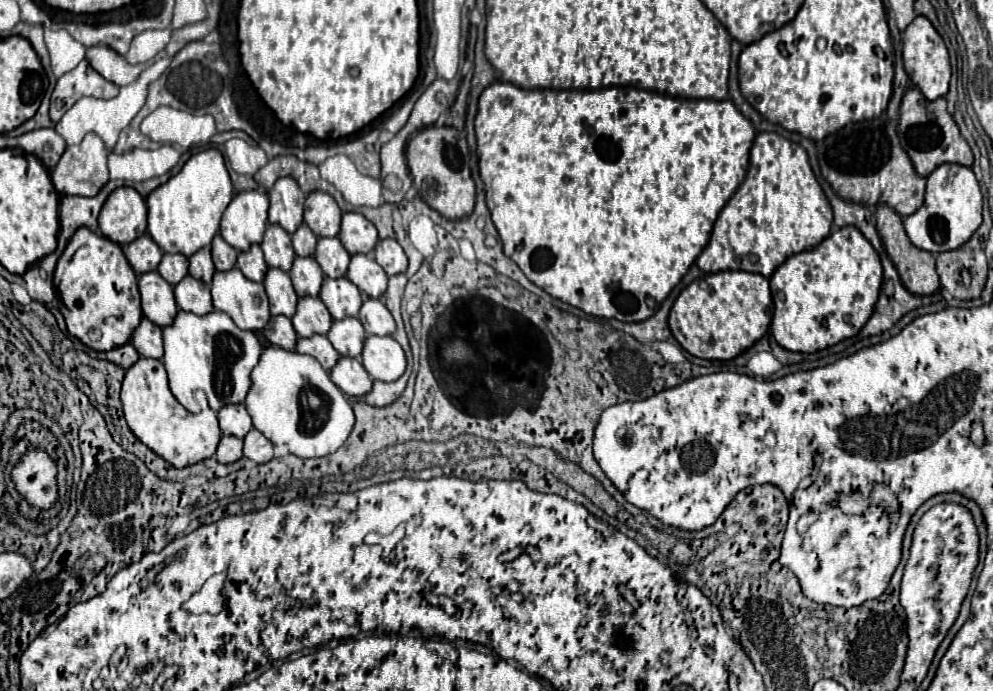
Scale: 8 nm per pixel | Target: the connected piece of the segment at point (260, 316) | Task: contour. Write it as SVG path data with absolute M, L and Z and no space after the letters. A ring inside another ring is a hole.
M236 267L214 273L212 303L214 309L228 313L240 329L258 331L270 319L264 285L246 279Z

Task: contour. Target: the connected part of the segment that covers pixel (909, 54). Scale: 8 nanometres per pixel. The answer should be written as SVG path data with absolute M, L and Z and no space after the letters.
M918 15L902 33L902 55L904 55L904 69L912 83L926 95L926 99L938 99L938 95L946 95L948 83L950 83L950 61L948 61L948 49L938 35L938 31L932 27L932 23Z

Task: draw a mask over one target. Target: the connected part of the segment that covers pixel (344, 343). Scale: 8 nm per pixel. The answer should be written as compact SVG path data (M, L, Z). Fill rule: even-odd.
M346 317L340 321L334 319L326 337L342 357L360 357L366 333L356 317Z

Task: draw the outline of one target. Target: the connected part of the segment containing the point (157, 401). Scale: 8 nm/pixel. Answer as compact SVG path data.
M140 357L130 369L126 369L120 397L128 427L142 443L146 443L160 457L164 457L170 465L182 469L190 463L198 463L214 455L216 445L222 437L216 413L210 407L204 407L198 415L186 411L172 395L160 359Z

